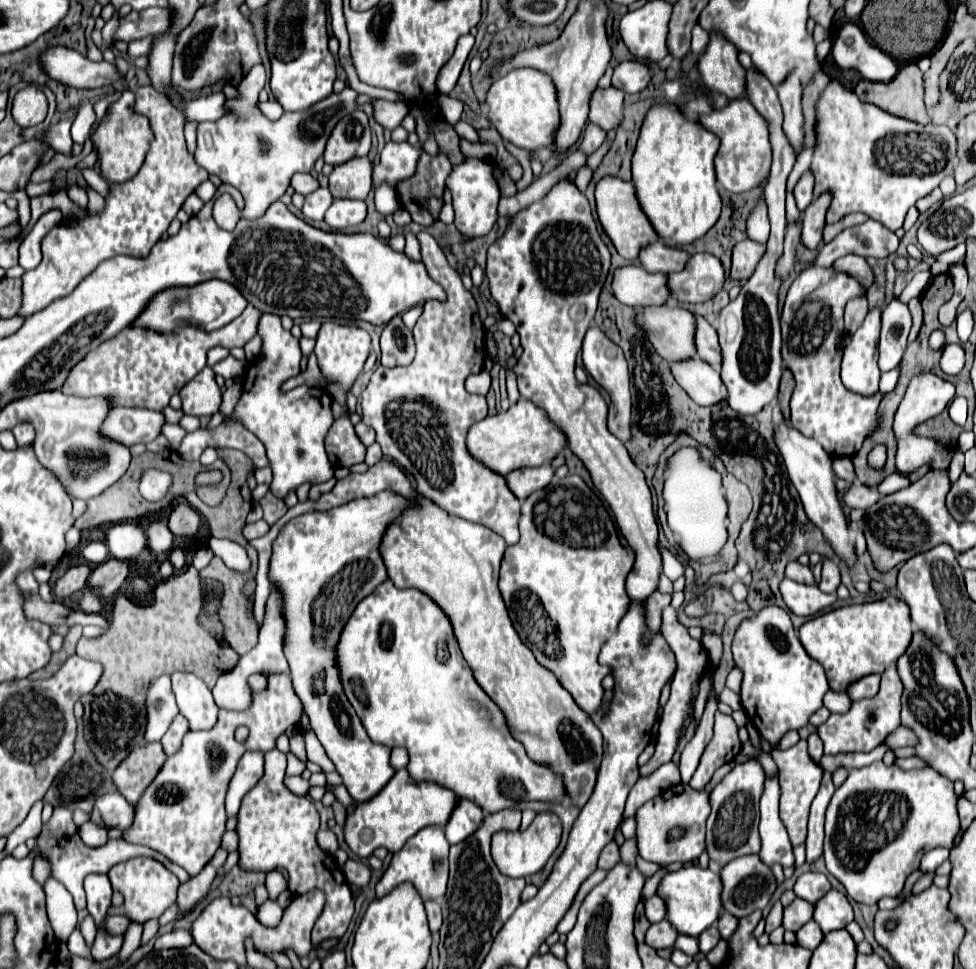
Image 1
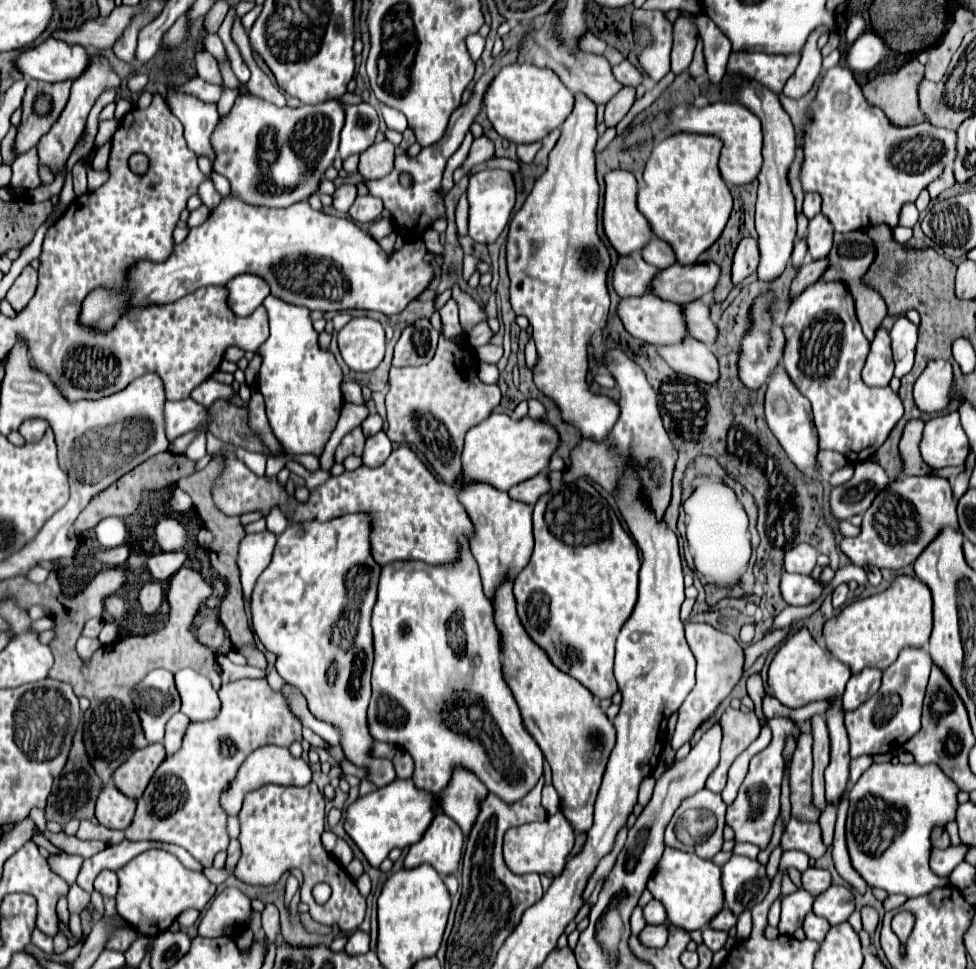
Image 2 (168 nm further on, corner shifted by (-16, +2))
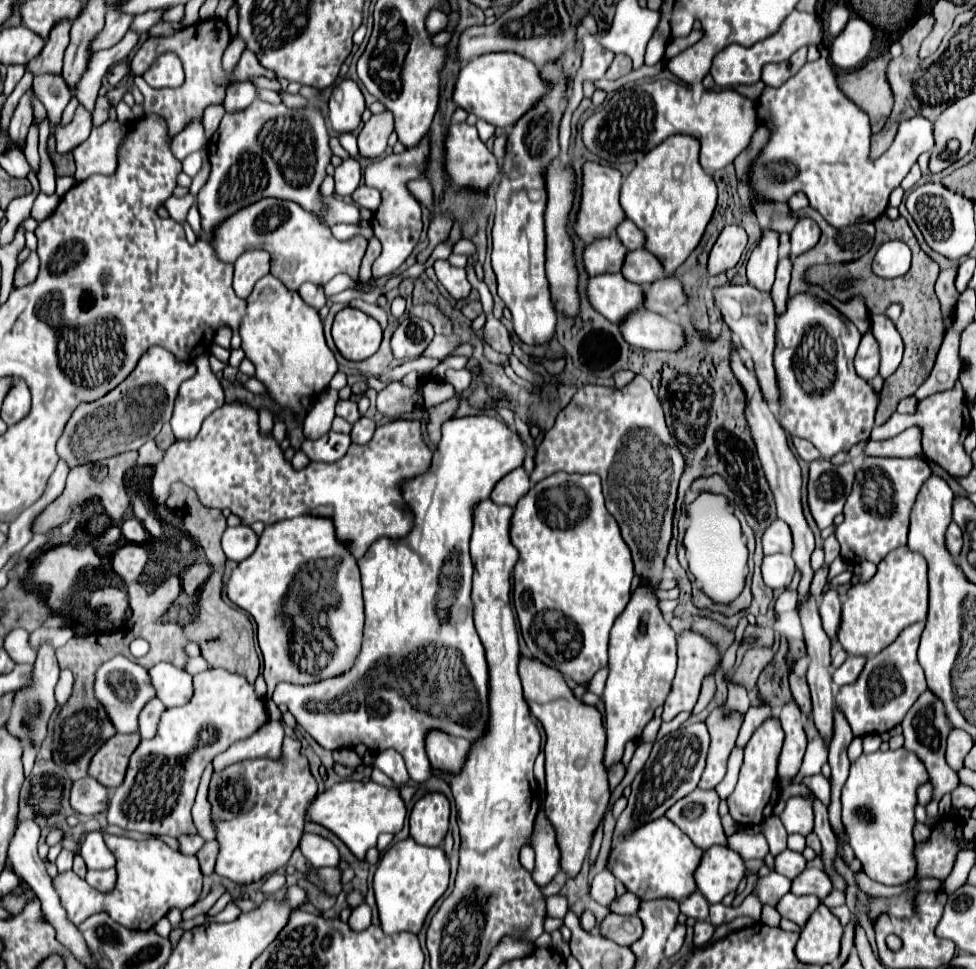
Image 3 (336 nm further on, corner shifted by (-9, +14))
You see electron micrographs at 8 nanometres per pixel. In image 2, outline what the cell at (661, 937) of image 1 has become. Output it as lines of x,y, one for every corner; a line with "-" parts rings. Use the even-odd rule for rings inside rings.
664,924
660,926
644,926
644,930
638,934
638,940
648,948
660,948
668,940
668,930

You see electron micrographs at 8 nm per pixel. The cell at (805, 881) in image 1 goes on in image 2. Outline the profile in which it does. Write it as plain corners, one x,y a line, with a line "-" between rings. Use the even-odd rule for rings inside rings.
808,868
802,872
802,888
812,896
818,896
830,886
830,872
822,868

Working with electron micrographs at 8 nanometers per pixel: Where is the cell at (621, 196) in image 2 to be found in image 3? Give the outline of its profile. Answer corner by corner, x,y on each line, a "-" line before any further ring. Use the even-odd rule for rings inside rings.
585,162
583,166
583,194
581,194
581,210
577,216
575,232
585,242
595,242
605,236
615,234
617,226
627,218
623,208
619,206
619,190
621,190
621,172
613,166
603,166
599,162

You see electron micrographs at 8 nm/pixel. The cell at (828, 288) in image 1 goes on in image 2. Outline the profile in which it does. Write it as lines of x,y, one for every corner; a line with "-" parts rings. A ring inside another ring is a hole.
840,282
808,286
792,300
782,328
786,338
782,364
796,388
812,404
820,448
836,450
854,464
874,456
902,418
904,406
890,386
886,390
868,388
860,378
870,342
862,334
846,286

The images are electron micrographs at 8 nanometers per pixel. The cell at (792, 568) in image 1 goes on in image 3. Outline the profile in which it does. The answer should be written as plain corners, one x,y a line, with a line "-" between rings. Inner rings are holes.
783,520
773,522
763,534
763,552
769,556
769,554
791,554
791,550
793,550
791,528

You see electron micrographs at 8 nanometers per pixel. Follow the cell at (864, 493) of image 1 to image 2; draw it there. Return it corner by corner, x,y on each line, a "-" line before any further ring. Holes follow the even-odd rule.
866,460
856,464
854,476
842,484
834,486
830,492
830,512
836,522
848,520
856,514
864,514
868,504
876,498
876,492
888,484
888,476
882,466

